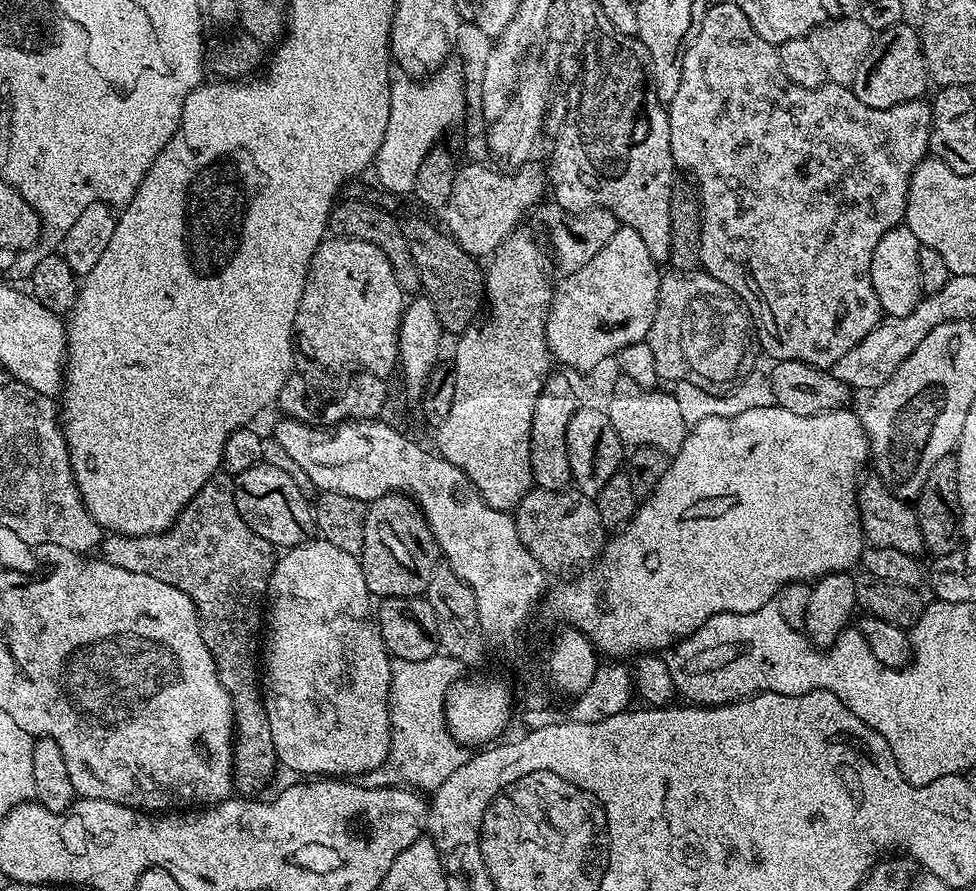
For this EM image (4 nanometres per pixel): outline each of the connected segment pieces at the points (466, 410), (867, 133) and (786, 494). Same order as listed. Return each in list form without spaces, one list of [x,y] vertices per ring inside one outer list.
[[[519,226],[513,229],[487,261],[484,295],[488,317],[459,333],[457,340],[460,341],[456,344],[454,361],[454,402],[450,406],[450,414],[446,414],[446,418],[435,429],[435,451],[472,479],[480,491],[480,497],[487,504],[494,506],[494,510],[506,513],[515,510],[520,505],[520,499],[534,487],[530,464],[530,428],[534,418],[534,402],[554,372],[554,357],[546,338],[548,307],[552,305],[554,284],[548,281],[543,266],[539,264],[540,248],[535,238],[524,228]]]
[[[728,2],[728,4],[709,3],[705,7],[702,30],[698,30],[698,38],[694,38],[694,42],[690,42],[690,46],[686,50],[686,58],[682,58],[682,82],[678,82],[678,94],[674,94],[674,98],[667,101],[666,107],[668,121],[670,122],[670,150],[676,167],[681,173],[693,172],[696,175],[697,182],[700,183],[700,196],[698,195],[699,203],[702,205],[702,215],[700,217],[700,225],[702,226],[700,264],[703,271],[710,273],[714,278],[718,278],[735,296],[740,297],[748,305],[749,312],[752,313],[759,324],[756,329],[756,336],[760,339],[760,346],[765,357],[767,355],[772,356],[771,359],[773,361],[797,360],[798,362],[812,364],[816,368],[831,369],[832,365],[838,362],[838,358],[842,358],[850,350],[854,350],[854,346],[858,346],[858,342],[862,342],[862,338],[866,338],[866,334],[870,334],[870,330],[874,330],[882,319],[878,294],[874,294],[874,282],[870,278],[870,258],[874,258],[874,246],[878,246],[878,241],[882,239],[882,234],[886,234],[886,230],[891,228],[901,227],[904,211],[908,205],[908,191],[910,190],[912,175],[917,166],[925,160],[930,152],[928,143],[930,142],[930,130],[932,129],[931,103],[927,99],[921,98],[910,102],[902,102],[898,106],[890,106],[889,108],[875,108],[874,106],[866,106],[866,102],[858,102],[858,98],[851,87],[842,84],[825,82],[821,88],[798,86],[794,82],[790,82],[790,78],[786,78],[786,74],[782,74],[782,62],[780,61],[777,45],[766,42],[766,38],[762,38],[762,34],[758,34],[758,30],[754,30],[754,26],[750,26],[750,18],[746,18],[746,14],[742,14],[742,10],[738,5],[734,2]]]
[[[774,403],[768,406],[758,406],[756,409],[746,410],[742,414],[737,416],[715,416],[714,418],[702,418],[702,422],[691,425],[688,430],[688,437],[682,442],[682,446],[671,457],[666,474],[662,474],[662,482],[658,482],[658,486],[652,491],[651,496],[643,497],[642,503],[637,507],[634,515],[627,524],[623,525],[615,533],[616,536],[607,541],[604,546],[603,552],[596,557],[592,568],[589,572],[581,574],[577,580],[568,580],[565,584],[560,584],[556,589],[549,591],[546,596],[546,604],[548,600],[548,612],[556,620],[564,620],[565,625],[579,628],[582,634],[586,634],[586,638],[590,638],[590,642],[596,647],[597,653],[606,655],[608,658],[624,658],[620,656],[630,656],[629,658],[636,658],[641,653],[659,653],[662,649],[668,650],[673,646],[680,643],[690,634],[694,634],[697,630],[705,624],[705,622],[712,616],[717,616],[723,612],[733,612],[734,614],[746,614],[747,612],[753,612],[758,610],[762,606],[773,603],[778,594],[778,590],[783,584],[794,584],[797,582],[815,582],[819,580],[821,576],[830,575],[832,572],[848,572],[852,567],[851,564],[861,559],[864,555],[866,547],[866,541],[864,539],[864,527],[860,524],[860,508],[856,504],[856,489],[858,487],[858,477],[865,471],[864,463],[867,465],[870,460],[870,449],[868,447],[868,435],[864,432],[864,421],[859,415],[856,416],[852,412],[848,412],[847,407],[835,408],[832,412],[823,412],[822,414],[793,414],[791,410],[786,410],[780,404]]]

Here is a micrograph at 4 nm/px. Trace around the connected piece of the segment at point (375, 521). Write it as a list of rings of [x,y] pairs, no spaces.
[[[391,492],[367,505],[366,538],[358,557],[366,586],[373,597],[424,596],[430,578],[441,563],[442,553],[424,517],[411,496]]]

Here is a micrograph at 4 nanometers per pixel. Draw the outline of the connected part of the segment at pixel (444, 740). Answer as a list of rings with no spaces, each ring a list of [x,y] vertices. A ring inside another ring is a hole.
[[[437,654],[425,660],[399,660],[392,665],[392,693],[388,696],[388,709],[392,715],[392,741],[388,757],[384,759],[384,764],[378,766],[373,772],[365,772],[362,783],[366,788],[395,788],[397,786],[407,786],[412,790],[423,790],[432,794],[458,766],[465,764],[470,752],[465,745],[458,743],[450,734],[446,726],[444,717],[444,703],[446,694],[454,681],[461,679],[461,661],[455,656],[445,656]]]

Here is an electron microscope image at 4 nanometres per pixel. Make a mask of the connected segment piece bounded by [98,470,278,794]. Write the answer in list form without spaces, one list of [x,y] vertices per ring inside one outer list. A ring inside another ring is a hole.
[[[221,470],[215,477],[206,481],[202,490],[194,494],[194,498],[178,514],[167,532],[146,534],[145,536],[117,536],[108,534],[103,537],[98,549],[99,555],[114,566],[122,566],[126,570],[134,570],[134,574],[150,574],[150,578],[158,578],[158,582],[166,582],[170,586],[178,586],[196,604],[200,613],[200,629],[216,660],[216,669],[220,675],[222,686],[232,699],[236,710],[236,726],[232,745],[232,778],[234,788],[240,794],[260,794],[272,780],[278,769],[274,738],[270,734],[270,718],[266,714],[262,676],[258,671],[258,649],[262,644],[262,613],[266,608],[266,597],[269,595],[268,583],[278,559],[277,549],[266,539],[259,536],[256,529],[242,522],[242,514],[238,514],[238,506],[234,502],[234,494],[229,473]]]

